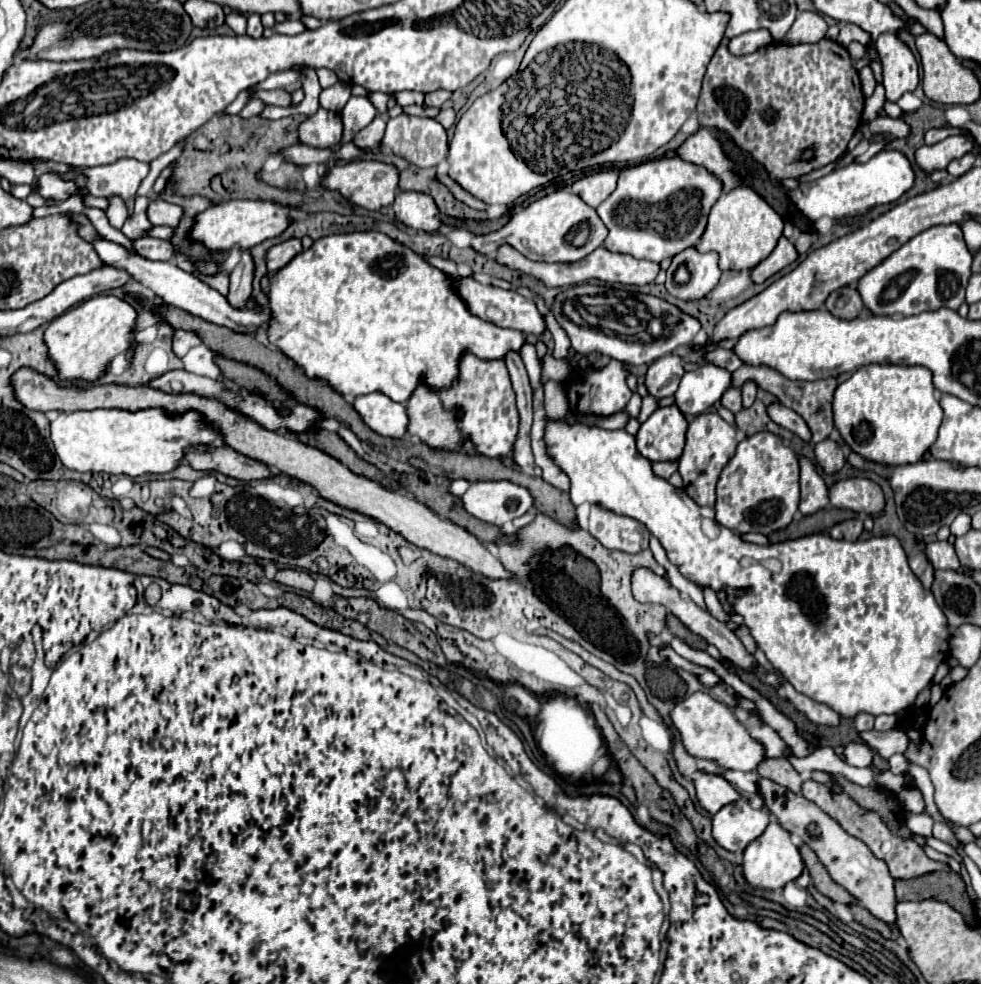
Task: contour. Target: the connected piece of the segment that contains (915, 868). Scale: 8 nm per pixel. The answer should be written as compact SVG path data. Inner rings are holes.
M807 779L803 783L803 789L801 789L801 795L807 797L809 801L817 803L827 815L831 815L835 821L839 821L839 825L853 837L861 839L875 857L883 859L887 865L889 865L889 871L895 879L915 879L915 877L921 877L921 875L927 875L927 873L935 873L935 871L949 871L951 867L947 863L941 863L941 861L933 861L929 859L923 849L913 841L913 839L903 839L903 837L897 837L893 835L887 825L883 823L883 819L879 817L879 813L875 811L869 811L869 809L863 809L861 805L857 805L851 797L847 797L845 793L833 793L829 785L823 785L823 783L817 783L813 779Z

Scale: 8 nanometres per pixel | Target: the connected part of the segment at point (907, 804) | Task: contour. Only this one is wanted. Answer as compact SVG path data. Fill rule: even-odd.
M905 787L897 797L899 797L899 801L901 801L901 805L903 805L905 811L911 811L911 813L925 811L925 803L923 803L923 797L921 797L919 789Z

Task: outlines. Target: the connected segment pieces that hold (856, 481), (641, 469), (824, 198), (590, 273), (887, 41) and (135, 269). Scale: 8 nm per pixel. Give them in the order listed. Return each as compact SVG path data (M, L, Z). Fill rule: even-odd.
M849 477L835 481L829 489L829 501L833 507L843 507L869 515L881 513L885 505L881 487L865 477Z
M567 413L563 419L545 419L545 449L547 455L553 459L553 463L569 477L571 483L571 501L581 505L581 503L593 503L599 505L603 509L609 509L617 515L623 517L631 517L639 523L643 523L649 533L653 537L659 539L659 543L663 545L663 549L667 551L669 561L679 569L679 573L689 579L691 583L695 583L697 587L705 589L711 587L715 593L723 591L725 599L729 603L729 609L737 615L743 617L743 627L749 629L757 649L761 649L767 657L767 661L773 665L773 669L785 677L785 681L789 681L797 693L803 693L807 697L811 697L817 703L825 703L829 705L835 713L839 713L841 717L849 717L855 719L859 713L869 713L873 717L879 715L893 715L899 711L905 711L909 707L915 705L915 699L919 695L919 691L923 691L931 681L933 675L937 671L937 667L949 657L949 625L947 625L947 617L943 617L943 611L939 609L935 595L931 593L931 589L923 589L923 585L919 585L919 579L915 577L915 573L911 573L909 567L909 557L901 545L901 541L895 535L881 535L881 537L871 537L865 541L837 541L827 533L813 533L813 535L805 535L793 541L785 541L785 543L773 543L773 545L755 545L755 543L747 543L741 539L741 535L733 533L727 527L717 527L715 523L715 509L713 507L699 507L683 489L673 487L667 479L655 477L651 461L647 461L635 447L635 437L629 435L627 431L607 431L601 427L589 427L585 423L573 423L569 425L569 417L571 413ZM771 561L779 561L781 563L781 571L773 573L769 567Z
M881 151L867 163L851 163L831 171L829 175L813 183L803 183L799 187L799 193L791 191L791 201L811 221L817 221L821 217L841 221L845 217L865 215L877 205L895 203L905 191L913 187L913 183L915 183L915 171L907 155L903 155L901 151Z
M503 245L503 247L499 247L497 261L511 269L519 269L527 275L541 279L547 287L571 287L571 285L587 283L589 279L599 279L605 283L623 283L623 285L647 285L647 283L653 283L657 273L661 271L659 263L653 263L647 259L635 259L635 257L623 255L623 253L613 253L605 247L595 249L589 257L585 257L583 261L577 261L577 263L535 263L535 261L523 257L519 251L515 251L511 245Z
M881 33L875 41L877 53L883 65L883 87L887 101L897 103L907 91L915 91L919 85L919 65L907 43L895 33Z
M71 213L71 219L81 223L81 229L79 229L79 235L87 241L91 241L95 245L95 251L97 255L101 257L101 261L105 261L107 265L111 267L123 267L131 273L131 277L135 281L139 281L141 285L149 287L155 295L159 295L167 305L175 305L177 309L183 309L195 317L203 317L205 321L211 321L215 325L223 325L235 333L251 333L255 335L259 329L267 329L269 321L271 321L271 311L265 309L265 311L255 311L255 309L235 309L233 305L227 305L227 299L215 291L213 287L209 287L207 283L203 283L199 277L179 269L175 263L169 263L169 261L149 261L141 255L129 255L121 245L117 243L111 243L111 241L97 241L97 231L95 227L89 223L87 217L83 215L73 215Z

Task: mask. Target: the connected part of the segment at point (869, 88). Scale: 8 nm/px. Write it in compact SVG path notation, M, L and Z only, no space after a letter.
M865 65L865 67L859 71L859 77L861 77L861 85L863 85L865 97L871 97L873 91L875 91L875 85L877 85L877 81L875 81L875 77L873 77L873 73L871 73L871 67Z

